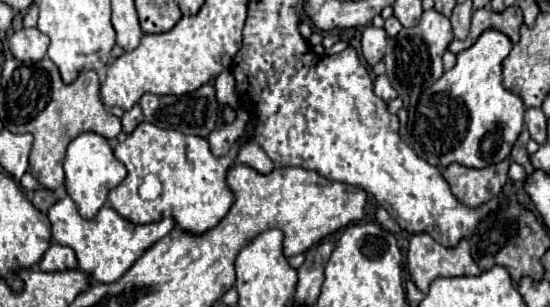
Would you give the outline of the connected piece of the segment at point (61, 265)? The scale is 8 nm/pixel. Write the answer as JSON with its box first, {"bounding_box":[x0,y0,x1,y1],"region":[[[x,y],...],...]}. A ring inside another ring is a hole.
{"bounding_box":[39,243,77,271],"region":[[[53,243],[47,253],[43,255],[39,263],[41,271],[67,271],[67,269],[77,269],[77,257],[71,247]]]}

